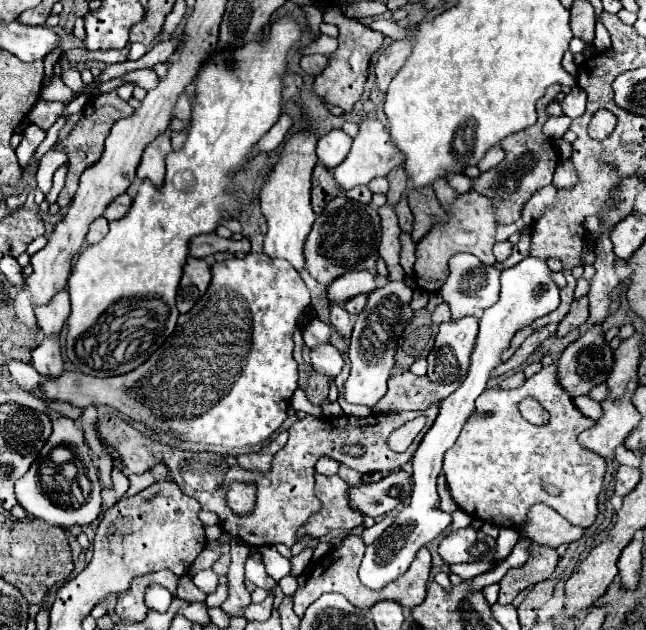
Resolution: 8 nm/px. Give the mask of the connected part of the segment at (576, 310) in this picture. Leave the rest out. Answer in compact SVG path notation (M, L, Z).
M582 296L578 300L572 302L570 312L566 314L566 318L558 324L558 336L568 334L570 330L576 330L580 324L584 324L584 320L588 318L588 296Z

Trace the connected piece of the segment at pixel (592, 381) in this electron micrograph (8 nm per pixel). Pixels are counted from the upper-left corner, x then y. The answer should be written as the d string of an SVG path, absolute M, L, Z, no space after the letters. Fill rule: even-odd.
M596 326L596 328L590 328L584 336L580 336L562 352L562 358L558 362L558 376L564 390L570 392L572 398L576 398L580 394L590 394L594 386L606 382L606 378L612 372L612 366L614 366L614 350L604 340L602 326Z

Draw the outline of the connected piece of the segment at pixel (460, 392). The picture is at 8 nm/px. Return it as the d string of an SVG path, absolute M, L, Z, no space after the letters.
M528 256L516 266L502 270L500 284L502 284L500 300L494 306L486 308L484 316L480 318L480 332L478 332L476 346L470 356L470 370L468 370L466 380L456 392L452 392L448 398L440 402L438 418L434 420L432 428L426 432L418 450L414 452L414 458L412 458L414 488L412 488L410 504L396 516L396 522L390 528L386 528L384 534L374 544L366 548L364 560L360 564L360 580L364 586L372 590L380 590L386 584L404 576L416 552L422 546L426 546L430 540L440 536L452 524L452 516L440 510L440 498L437 492L437 478L442 470L442 456L456 442L464 420L470 416L474 408L476 398L486 390L486 382L492 370L502 364L500 356L510 346L510 340L514 338L514 334L522 330L524 326L532 324L536 318L550 314L560 304L560 288L552 280L552 270L548 268L546 258Z

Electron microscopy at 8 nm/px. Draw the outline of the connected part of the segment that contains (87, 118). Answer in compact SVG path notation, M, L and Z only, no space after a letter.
M112 90L112 92L108 92L108 94L96 94L96 98L92 98L90 104L84 108L80 122L74 126L74 130L68 134L68 138L62 140L62 142L58 142L58 144L54 144L56 150L60 150L60 152L64 152L64 154L68 156L66 184L64 184L64 188L62 188L60 196L58 196L58 206L60 206L60 208L66 208L66 206L72 202L72 198L74 198L74 194L76 194L76 188L78 188L80 174L82 174L88 166L96 164L96 160L100 160L102 150L104 150L104 138L108 136L112 124L122 116L120 112L116 112L114 106L130 106L130 104L128 104L126 100L122 100L116 90Z

